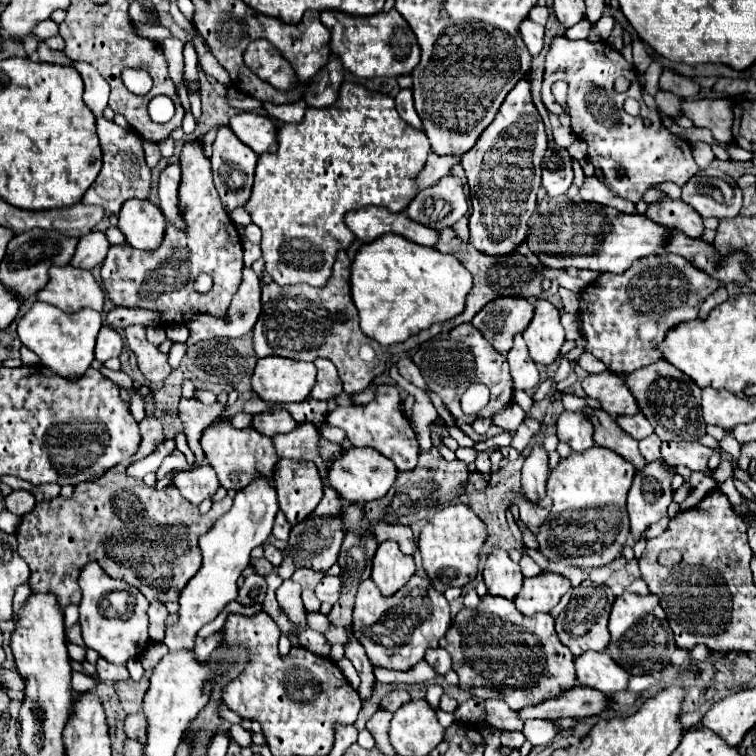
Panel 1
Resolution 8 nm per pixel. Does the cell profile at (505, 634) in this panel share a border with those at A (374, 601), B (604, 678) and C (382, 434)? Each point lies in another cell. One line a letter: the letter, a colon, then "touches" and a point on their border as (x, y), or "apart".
A: touches (444, 634)
B: touches (575, 669)
C: apart

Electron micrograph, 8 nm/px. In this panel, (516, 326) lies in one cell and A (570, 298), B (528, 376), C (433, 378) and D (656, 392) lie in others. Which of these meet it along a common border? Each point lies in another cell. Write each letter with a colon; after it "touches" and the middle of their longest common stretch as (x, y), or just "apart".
A: apart
B: touches (512, 342)
C: touches (486, 339)
D: apart

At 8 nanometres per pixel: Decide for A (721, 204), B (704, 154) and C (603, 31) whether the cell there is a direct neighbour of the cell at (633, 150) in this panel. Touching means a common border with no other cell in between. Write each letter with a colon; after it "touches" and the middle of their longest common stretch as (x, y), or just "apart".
A: touches (689, 179)
B: touches (694, 158)
C: touches (595, 42)

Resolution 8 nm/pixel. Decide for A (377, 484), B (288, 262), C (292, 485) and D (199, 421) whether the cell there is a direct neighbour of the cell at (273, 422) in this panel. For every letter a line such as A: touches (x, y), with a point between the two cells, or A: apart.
A: apart
B: apart
C: apart
D: apart

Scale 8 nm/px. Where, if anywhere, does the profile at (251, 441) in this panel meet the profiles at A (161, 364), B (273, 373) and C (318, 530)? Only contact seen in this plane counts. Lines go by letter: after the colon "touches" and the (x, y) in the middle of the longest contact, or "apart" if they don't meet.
A: apart
B: apart
C: apart

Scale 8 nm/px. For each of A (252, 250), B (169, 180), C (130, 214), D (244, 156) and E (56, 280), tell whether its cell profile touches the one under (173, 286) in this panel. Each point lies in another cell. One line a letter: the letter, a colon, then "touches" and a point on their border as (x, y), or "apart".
A: touches (242, 253)
B: touches (179, 205)
C: touches (149, 250)
D: touches (216, 188)
E: touches (102, 288)

